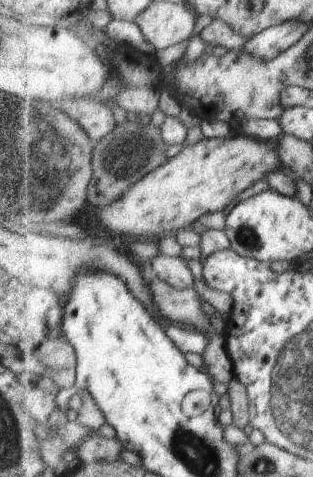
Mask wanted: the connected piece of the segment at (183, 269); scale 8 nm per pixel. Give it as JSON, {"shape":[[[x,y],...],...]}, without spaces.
{"shape":[[[155,256],[152,259],[151,269],[154,271],[154,275],[182,290],[196,285],[190,267],[179,256]]]}

